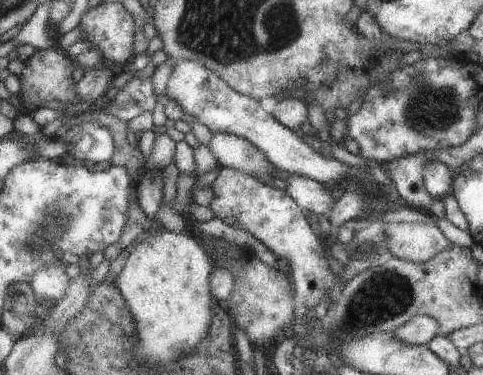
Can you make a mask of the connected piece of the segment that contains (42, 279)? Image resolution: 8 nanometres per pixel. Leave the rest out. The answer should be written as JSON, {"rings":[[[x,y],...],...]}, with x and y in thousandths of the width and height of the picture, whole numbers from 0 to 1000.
{"rings":[[[95,709],[95,717],[83,720],[83,731],[70,733],[62,768],[77,805],[87,800],[91,811],[104,811],[108,821],[137,784],[143,741],[126,723],[130,720]]]}

